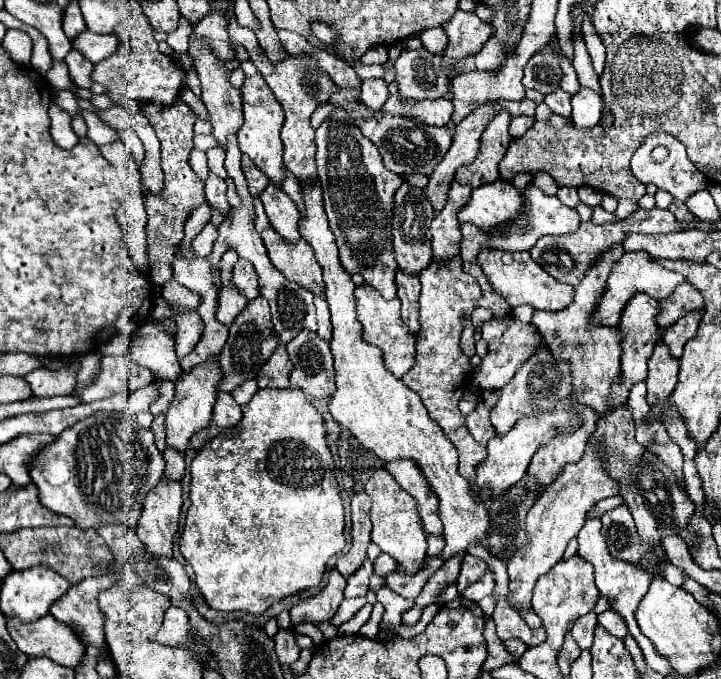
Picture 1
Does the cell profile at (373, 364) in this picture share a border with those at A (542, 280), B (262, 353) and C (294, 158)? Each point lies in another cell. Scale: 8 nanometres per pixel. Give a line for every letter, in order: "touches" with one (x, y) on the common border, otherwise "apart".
A: apart
B: apart
C: touches (307, 179)

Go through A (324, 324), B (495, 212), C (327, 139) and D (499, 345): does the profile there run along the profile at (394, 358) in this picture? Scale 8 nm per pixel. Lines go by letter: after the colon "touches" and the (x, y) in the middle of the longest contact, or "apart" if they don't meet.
A: apart
B: apart
C: touches (378, 292)
D: apart

